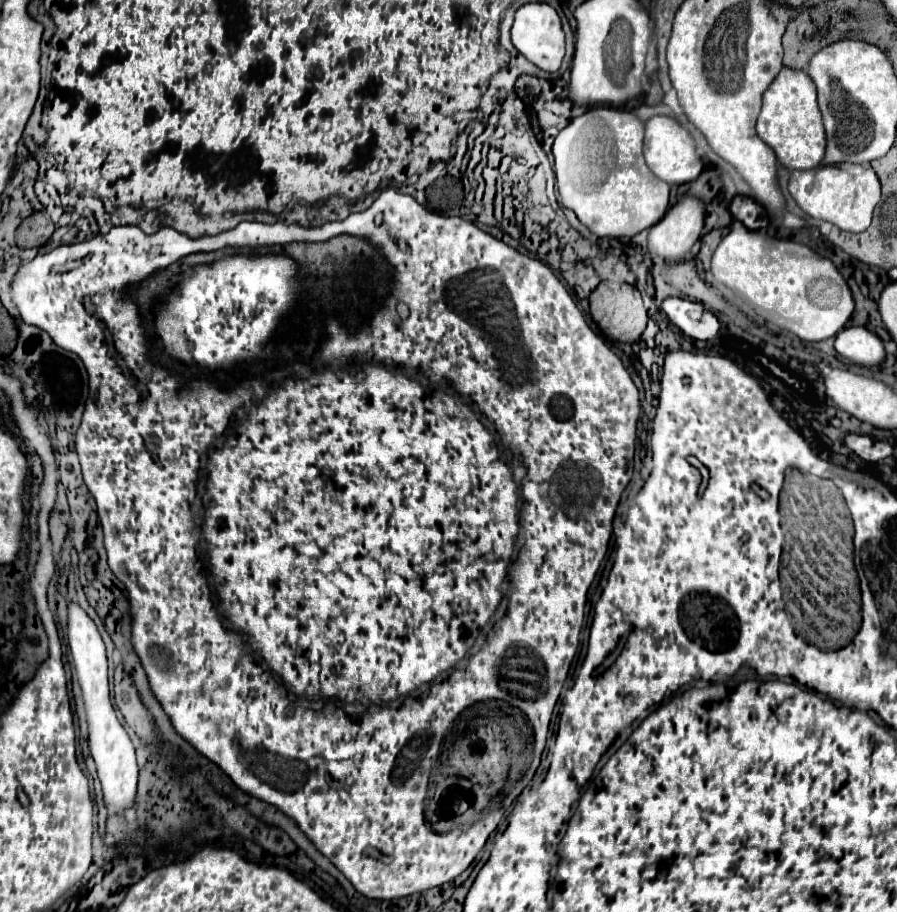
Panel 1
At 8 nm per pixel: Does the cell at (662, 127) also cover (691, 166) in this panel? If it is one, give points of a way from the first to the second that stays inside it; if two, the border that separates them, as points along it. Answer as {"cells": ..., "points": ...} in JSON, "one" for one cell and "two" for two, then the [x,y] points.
{"cells":"one","points":[[678,145]]}

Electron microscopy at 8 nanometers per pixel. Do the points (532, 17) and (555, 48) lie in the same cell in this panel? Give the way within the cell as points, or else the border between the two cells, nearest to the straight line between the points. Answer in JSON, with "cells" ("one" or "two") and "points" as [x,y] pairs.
{"cells":"one","points":[[546,32]]}

